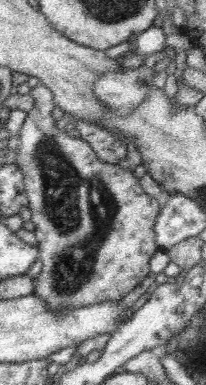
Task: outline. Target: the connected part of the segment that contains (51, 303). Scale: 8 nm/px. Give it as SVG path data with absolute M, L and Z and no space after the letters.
M42 83L32 88L29 94L34 98L34 105L27 112L26 119L22 128L18 132L20 143L18 145L18 155L16 155L16 165L23 172L24 184L26 187L26 195L29 200L30 212L32 212L31 221L34 222L36 230L36 240L39 251L39 259L42 261L42 269L36 275L36 283L34 283L34 293L40 298L44 298L46 306L49 311L57 313L57 311L69 311L70 309L77 309L78 307L89 307L90 305L97 305L100 302L108 300L120 300L126 296L132 289L134 289L140 282L148 275L149 262L154 253L158 251L155 243L155 234L153 233L153 226L161 211L159 199L150 198L148 194L144 193L140 186L139 179L134 175L133 171L124 169L118 164L110 165L110 163L102 163L98 159L95 151L86 143L86 141L77 137L74 133L62 133L57 127L57 123L52 118L52 109L55 105L53 102L52 92Z

